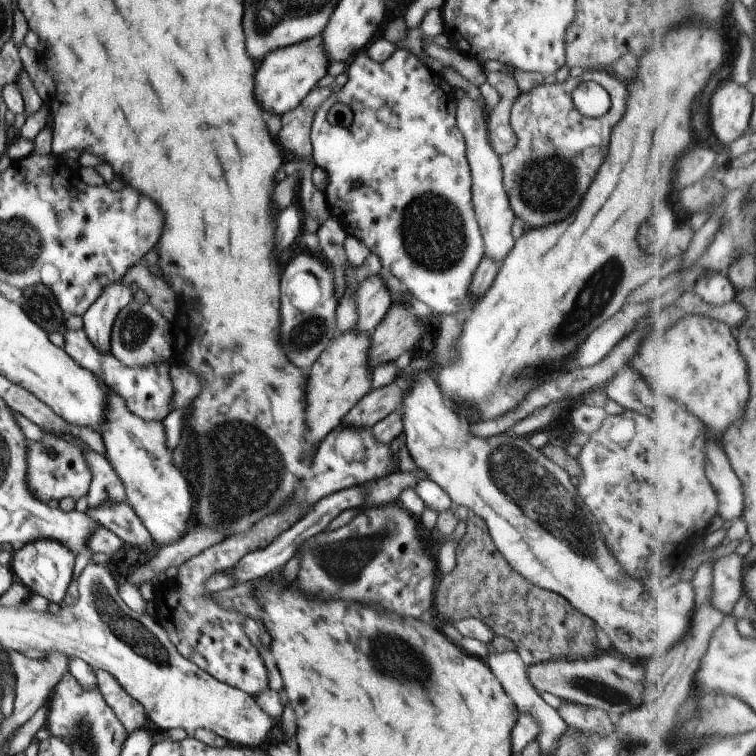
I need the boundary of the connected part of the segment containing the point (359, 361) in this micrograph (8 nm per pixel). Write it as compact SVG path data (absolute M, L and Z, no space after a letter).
M354 328L337 334L320 358L314 362L308 382L306 382L306 412L304 424L308 428L306 440L318 447L341 420L356 406L360 398L371 391L372 373L368 368L368 352L370 352L370 335L358 334Z

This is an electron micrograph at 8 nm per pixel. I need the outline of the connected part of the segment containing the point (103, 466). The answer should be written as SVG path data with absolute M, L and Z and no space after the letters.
M88 448L84 458L92 472L92 482L88 493L88 508L98 508L106 502L124 504L127 502L125 486L106 457Z

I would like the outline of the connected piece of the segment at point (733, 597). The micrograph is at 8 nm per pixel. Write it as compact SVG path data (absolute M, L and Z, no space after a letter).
M735 552L716 563L712 604L726 615L736 610L736 604L744 596L744 568L746 557Z

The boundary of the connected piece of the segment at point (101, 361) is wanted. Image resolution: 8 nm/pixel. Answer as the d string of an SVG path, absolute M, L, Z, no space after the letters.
M67 330L63 335L65 336L64 346L62 346L64 352L78 366L89 370L98 378L102 378L104 384L126 402L126 406L132 414L136 414L142 420L158 423L170 414L174 388L172 388L172 380L170 380L169 361L167 361L167 364L156 364L156 366L152 364L152 366L144 366L144 368L140 368L140 366L128 368L117 358L114 358L111 352L100 352L98 348L94 348L94 344L88 340L84 330Z

